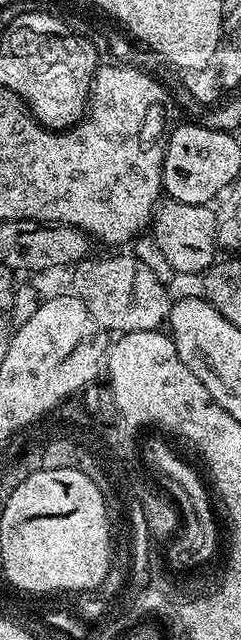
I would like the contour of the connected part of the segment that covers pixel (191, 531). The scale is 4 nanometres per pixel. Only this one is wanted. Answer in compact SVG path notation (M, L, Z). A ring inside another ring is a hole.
M152 438L142 446L143 461L164 478L170 486L169 495L180 505L182 523L179 532L167 545L166 558L174 570L192 570L208 563L218 546L216 522L206 488L195 470L182 460L164 441Z

